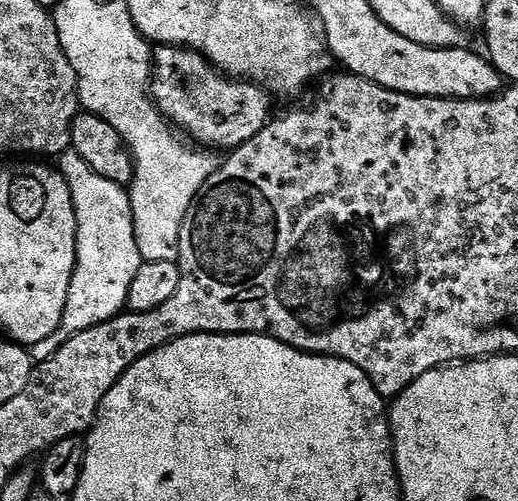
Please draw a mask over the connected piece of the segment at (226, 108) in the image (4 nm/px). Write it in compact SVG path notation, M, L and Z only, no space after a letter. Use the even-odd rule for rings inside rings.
M159 45L153 51L152 66L156 71L156 77L152 82L154 105L171 126L181 131L187 139L193 140L199 147L211 152L234 150L240 144L248 144L248 140L252 140L256 132L263 130L272 117L271 95L261 86L223 74L221 70L211 66L204 55L189 50L186 46Z

